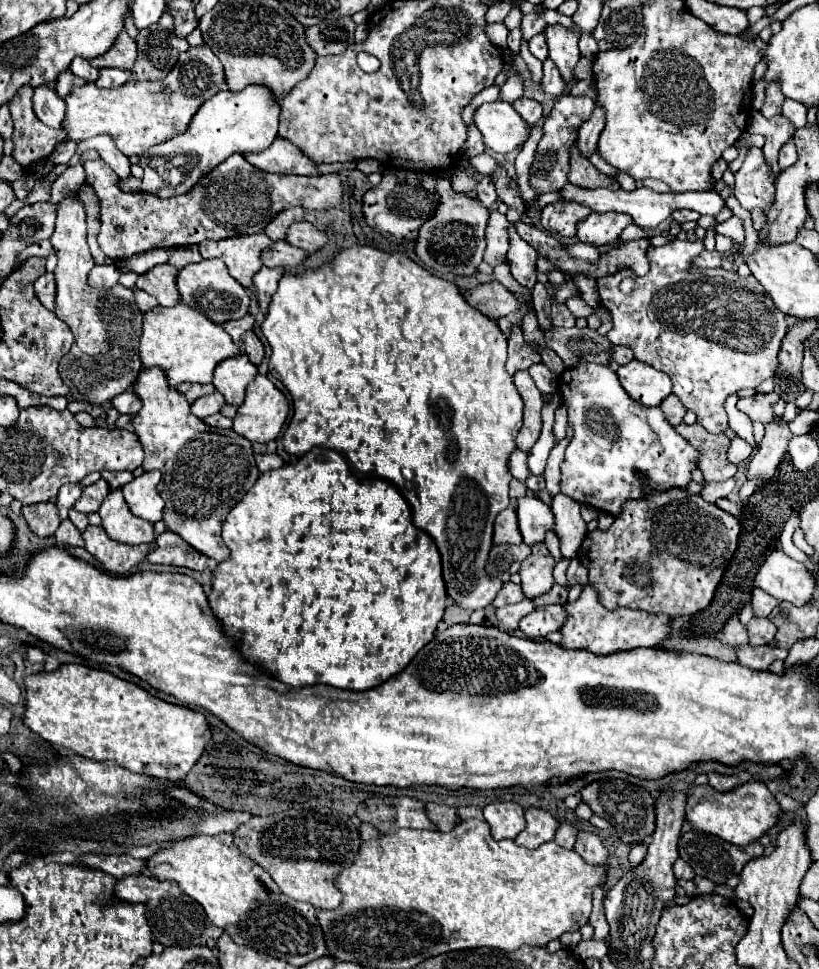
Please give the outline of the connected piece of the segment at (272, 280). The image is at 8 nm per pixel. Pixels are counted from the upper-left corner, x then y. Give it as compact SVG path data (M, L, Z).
M261 268L255 278L253 278L253 284L255 284L255 292L257 292L257 300L261 304L261 312L267 314L267 308L271 304L271 296L275 294L277 290L277 282L287 274L287 270L283 268Z

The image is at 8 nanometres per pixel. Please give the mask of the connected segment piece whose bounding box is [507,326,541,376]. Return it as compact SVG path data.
M513 328L509 336L509 358L507 358L507 372L513 376L519 370L529 370L529 366L541 362L539 352L535 352L523 338L521 328Z

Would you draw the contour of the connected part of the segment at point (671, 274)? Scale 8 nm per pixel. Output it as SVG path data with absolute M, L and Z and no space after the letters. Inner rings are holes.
M675 238L673 242L669 242L669 244L665 244L665 246L659 246L659 248L649 246L649 248L647 248L647 260L649 260L649 266L651 266L651 268L649 268L649 272L647 272L645 276L635 276L631 270L619 270L619 274L613 274L613 276L607 276L607 278L599 278L597 288L599 288L601 306L607 308L609 314L611 314L611 318L613 318L613 330L609 330L607 338L609 338L615 346L627 346L627 348L631 348L631 350L635 352L635 358L637 358L637 360L641 360L641 362L653 366L655 370L661 370L661 372L669 374L671 380L673 380L673 394L681 400L681 404L683 404L687 410L691 410L691 412L697 414L697 422L699 422L707 432L719 434L719 432L725 432L725 430L727 430L727 412L725 412L725 408L723 408L725 398L727 398L729 394L739 392L741 388L757 388L763 380L773 378L775 368L777 368L777 364L779 364L779 362L777 362L777 352L779 352L783 334L787 334L789 318L773 304L771 296L763 290L763 286L755 280L755 276L743 278L743 276L739 276L737 272L727 272L727 270L723 270L723 268L697 268L697 266L693 264L693 258L701 252L701 248L703 248L703 242L701 242L701 240L689 242L689 240L679 240L679 238ZM623 278L633 278L633 280L635 280L633 292L623 294L623 292L619 290L619 284L621 284Z

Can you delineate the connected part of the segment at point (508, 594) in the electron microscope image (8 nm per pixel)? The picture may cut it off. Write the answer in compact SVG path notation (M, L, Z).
M507 582L507 584L501 588L501 592L497 594L497 598L493 600L493 606L495 606L495 608L501 608L501 606L505 606L505 604L519 602L519 600L523 600L523 598L525 598L525 596L523 596L521 588L519 588L517 584L513 584L513 582Z

